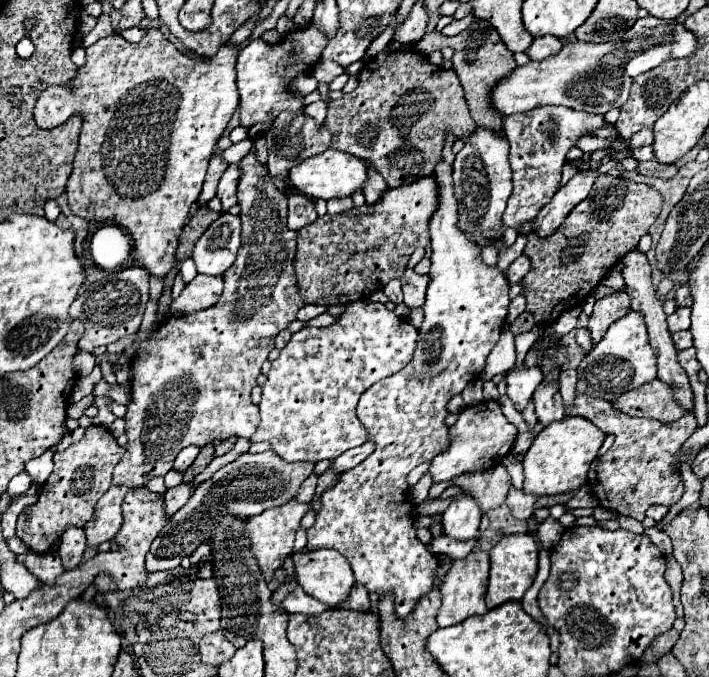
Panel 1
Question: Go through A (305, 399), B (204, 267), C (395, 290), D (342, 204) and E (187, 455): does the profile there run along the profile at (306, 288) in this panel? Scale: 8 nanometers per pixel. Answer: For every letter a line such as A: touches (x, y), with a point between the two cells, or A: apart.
A: touches (356, 300)
B: apart
C: touches (389, 281)
D: touches (340, 213)
E: apart

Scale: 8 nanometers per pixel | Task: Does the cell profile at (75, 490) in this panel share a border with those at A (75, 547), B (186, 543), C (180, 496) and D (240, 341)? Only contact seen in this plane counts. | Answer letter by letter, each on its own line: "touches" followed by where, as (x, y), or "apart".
A: touches (63, 533)
B: apart
C: apart
D: touches (107, 489)

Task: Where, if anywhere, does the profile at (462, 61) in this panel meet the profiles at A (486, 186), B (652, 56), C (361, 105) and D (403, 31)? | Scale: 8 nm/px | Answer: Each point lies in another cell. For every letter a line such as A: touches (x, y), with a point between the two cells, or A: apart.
A: touches (490, 128)
B: touches (494, 87)
C: touches (465, 98)
D: touches (420, 40)

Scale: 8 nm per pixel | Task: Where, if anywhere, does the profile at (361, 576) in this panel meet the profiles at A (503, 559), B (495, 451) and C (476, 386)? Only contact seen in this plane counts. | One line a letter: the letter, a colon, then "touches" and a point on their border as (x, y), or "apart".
A: apart
B: touches (445, 447)
C: touches (469, 382)

